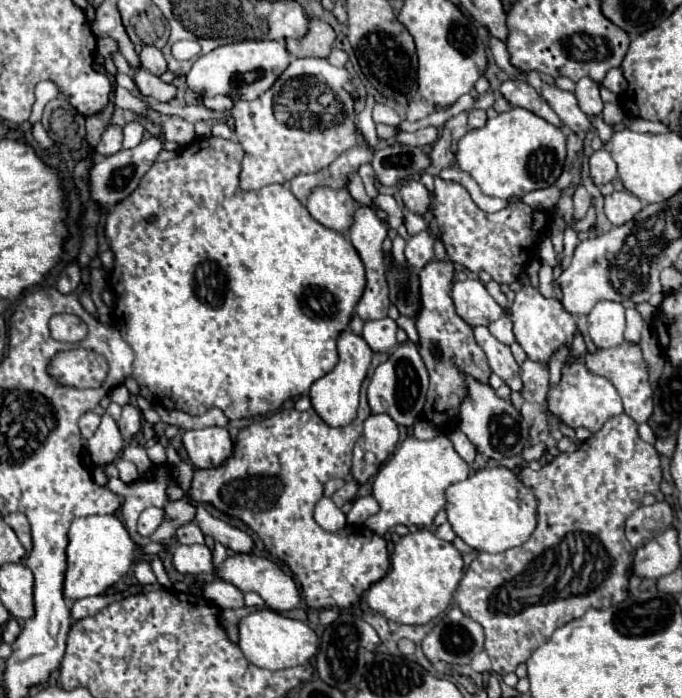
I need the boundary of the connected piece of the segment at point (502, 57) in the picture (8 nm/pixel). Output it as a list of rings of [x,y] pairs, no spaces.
[[[491,38],[491,52],[493,52],[493,58],[495,58],[497,66],[499,66],[503,72],[507,72],[509,76],[519,76],[519,74],[521,74],[521,72],[511,64],[511,60],[509,60],[509,52],[507,52],[507,46],[505,46],[501,40]]]

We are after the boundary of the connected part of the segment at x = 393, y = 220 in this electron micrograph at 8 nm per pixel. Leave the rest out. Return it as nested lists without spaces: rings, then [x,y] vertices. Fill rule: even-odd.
[[[377,194],[373,198],[373,204],[371,204],[373,210],[383,210],[387,214],[387,222],[385,226],[387,228],[395,228],[397,226],[397,218],[401,216],[401,222],[403,222],[403,214],[401,214],[401,208],[399,204],[395,202],[393,196],[387,196],[387,194]]]

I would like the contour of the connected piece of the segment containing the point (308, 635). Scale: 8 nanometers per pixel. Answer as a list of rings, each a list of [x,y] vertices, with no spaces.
[[[269,608],[255,610],[239,622],[239,648],[243,650],[245,658],[259,668],[283,670],[307,664],[317,654],[317,646],[319,638],[305,622],[285,618]]]

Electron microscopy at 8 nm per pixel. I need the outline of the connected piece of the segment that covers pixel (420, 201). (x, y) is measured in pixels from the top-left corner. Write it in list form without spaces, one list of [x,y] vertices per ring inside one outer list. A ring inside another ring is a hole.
[[[405,180],[399,188],[399,194],[405,202],[405,206],[415,212],[415,214],[425,214],[429,210],[431,198],[429,198],[429,190],[417,182],[417,180]]]

